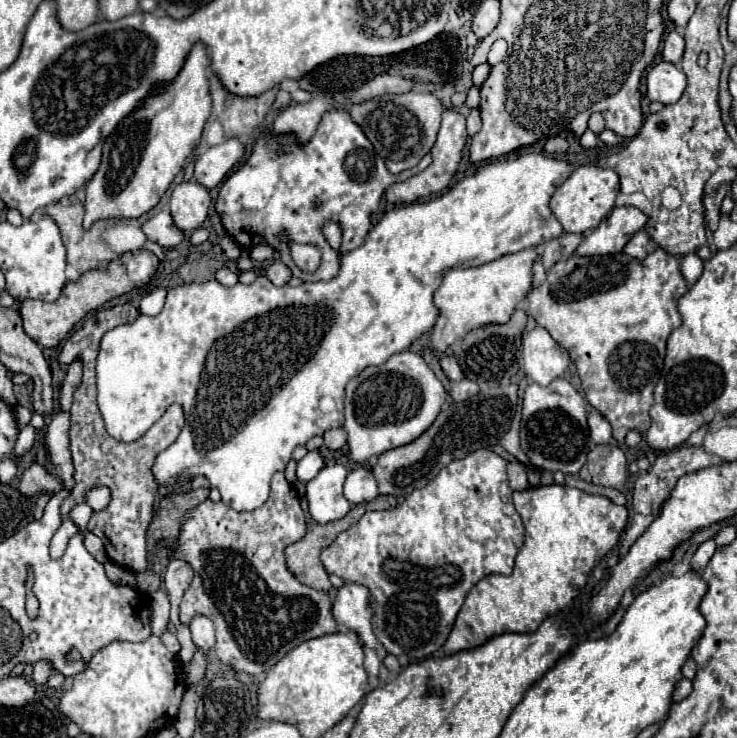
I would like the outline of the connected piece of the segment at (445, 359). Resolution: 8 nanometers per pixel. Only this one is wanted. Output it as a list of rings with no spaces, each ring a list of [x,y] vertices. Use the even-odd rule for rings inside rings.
[[[443,353],[441,355],[441,359],[439,359],[439,363],[441,363],[441,369],[443,369],[443,373],[449,377],[449,379],[453,379],[453,381],[457,381],[457,379],[461,379],[461,369],[459,369],[459,363],[457,363],[457,359],[453,357],[453,355],[447,355],[447,353]]]

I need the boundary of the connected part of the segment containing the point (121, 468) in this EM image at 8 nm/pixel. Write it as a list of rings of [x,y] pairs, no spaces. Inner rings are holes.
[[[117,305],[113,309],[101,309],[95,317],[89,317],[79,331],[71,335],[71,339],[65,343],[59,363],[71,363],[75,357],[81,355],[83,359],[83,383],[77,387],[73,395],[71,405],[71,423],[73,423],[73,465],[75,465],[75,499],[83,501],[85,493],[93,487],[105,485],[111,489],[111,503],[99,511],[99,515],[91,517],[89,531],[103,539],[107,557],[117,563],[123,569],[129,569],[133,573],[147,571],[147,549],[145,549],[145,531],[147,523],[151,523],[153,515],[153,501],[157,493],[157,479],[151,473],[151,467],[155,463],[155,457],[159,451],[163,451],[167,445],[171,445],[185,425],[183,409],[178,404],[172,404],[164,415],[145,433],[139,441],[123,443],[109,437],[105,431],[103,417],[97,409],[95,401],[95,361],[99,353],[99,343],[103,335],[119,325],[133,323],[135,319],[107,319],[107,315],[139,315],[139,311],[131,305]]]

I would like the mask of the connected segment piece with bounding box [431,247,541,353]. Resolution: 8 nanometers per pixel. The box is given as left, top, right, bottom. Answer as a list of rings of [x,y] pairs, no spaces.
[[[529,247],[529,249],[521,249],[517,253],[507,253],[495,261],[489,261],[485,265],[479,267],[469,267],[469,269],[451,269],[445,277],[443,283],[439,285],[437,293],[435,293],[435,305],[439,307],[439,319],[431,331],[431,349],[443,353],[449,345],[453,345],[457,339],[461,339],[463,335],[467,335],[469,331],[473,331],[475,327],[483,327],[487,323],[507,323],[511,313],[515,311],[517,303],[523,301],[523,297],[531,291],[531,281],[533,281],[533,263],[539,259],[539,251],[537,247]]]

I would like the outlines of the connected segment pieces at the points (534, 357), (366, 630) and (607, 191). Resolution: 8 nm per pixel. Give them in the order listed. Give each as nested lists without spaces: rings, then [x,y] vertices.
[[[535,327],[523,337],[523,369],[541,387],[561,377],[569,367],[569,355],[561,349],[547,329]]]
[[[345,583],[337,589],[337,597],[333,601],[333,617],[347,629],[359,633],[365,647],[375,649],[377,639],[371,629],[371,593],[361,583]]]
[[[593,165],[577,167],[571,177],[557,187],[555,195],[551,197],[551,211],[563,225],[567,233],[585,233],[599,225],[611,209],[615,207],[615,199],[619,195],[619,175],[613,169],[601,169]]]

